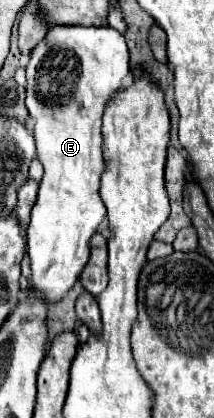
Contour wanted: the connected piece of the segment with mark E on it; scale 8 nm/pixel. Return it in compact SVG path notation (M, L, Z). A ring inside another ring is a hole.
M49 27L45 39L31 51L31 61L27 65L27 109L29 109L29 115L35 123L35 143L37 143L37 159L41 161L41 165L45 167L45 175L43 175L43 181L39 183L39 195L37 195L37 203L31 211L31 221L29 221L29 227L27 227L27 249L29 249L29 257L31 257L31 285L37 293L41 293L47 303L55 303L59 301L71 287L73 283L79 279L79 273L81 269L85 267L85 263L89 261L89 239L93 237L93 233L97 231L99 223L105 219L105 205L99 197L99 179L101 179L101 173L103 173L103 155L101 155L101 145L103 145L103 137L101 137L101 115L103 115L103 109L105 109L105 103L109 101L109 95L113 91L119 91L125 87L125 81L129 77L129 53L127 53L127 43L125 43L125 37L115 31L113 27Z

